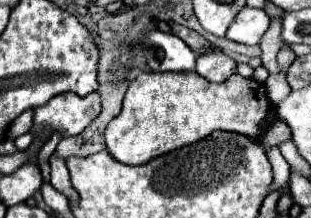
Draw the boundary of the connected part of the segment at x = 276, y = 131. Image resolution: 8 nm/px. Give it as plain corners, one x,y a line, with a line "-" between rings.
274,121
272,123
272,127
266,131
266,135
262,137
264,141
262,141
262,145
266,145
266,147
278,147
282,141
286,141
286,137
292,137
292,133
290,133
290,127
284,123
284,121

